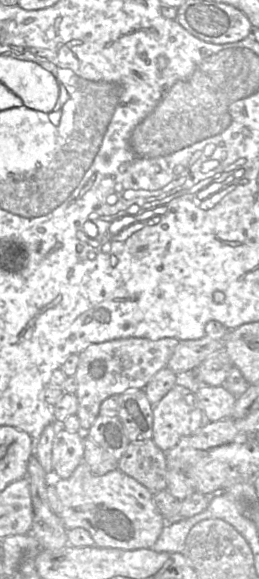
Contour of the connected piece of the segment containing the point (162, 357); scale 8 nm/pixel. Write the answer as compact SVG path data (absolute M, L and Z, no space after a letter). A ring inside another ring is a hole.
M125 338L92 344L78 354L79 363L75 373L78 400L76 416L82 432L87 432L100 414L101 403L111 395L122 395L128 391L143 390L152 377L166 368L175 348L176 338L150 340Z

